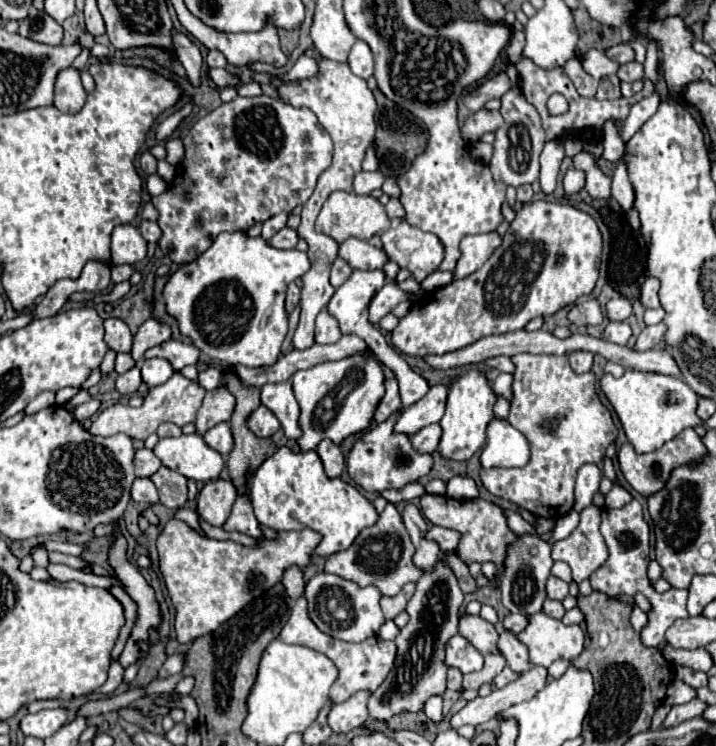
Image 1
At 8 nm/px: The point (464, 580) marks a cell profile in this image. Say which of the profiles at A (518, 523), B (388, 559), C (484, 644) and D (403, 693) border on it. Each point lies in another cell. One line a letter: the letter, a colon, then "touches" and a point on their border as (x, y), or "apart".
A: apart
B: apart
C: apart
D: touches (454, 574)

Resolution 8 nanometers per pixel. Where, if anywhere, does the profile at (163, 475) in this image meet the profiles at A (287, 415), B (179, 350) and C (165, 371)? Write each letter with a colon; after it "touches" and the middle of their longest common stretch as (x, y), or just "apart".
A: apart
B: apart
C: apart

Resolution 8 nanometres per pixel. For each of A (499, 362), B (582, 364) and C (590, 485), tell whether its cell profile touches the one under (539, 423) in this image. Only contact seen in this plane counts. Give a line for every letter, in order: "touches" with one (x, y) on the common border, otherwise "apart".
A: touches (514, 365)
B: touches (573, 369)
C: touches (576, 477)

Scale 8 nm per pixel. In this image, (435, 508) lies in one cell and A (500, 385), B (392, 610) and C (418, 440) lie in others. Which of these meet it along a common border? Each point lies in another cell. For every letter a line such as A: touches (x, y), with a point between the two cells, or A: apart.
A: apart
B: apart
C: apart

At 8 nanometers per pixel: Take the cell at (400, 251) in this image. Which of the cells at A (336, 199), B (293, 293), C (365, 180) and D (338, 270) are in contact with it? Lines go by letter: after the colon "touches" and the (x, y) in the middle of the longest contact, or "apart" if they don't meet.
A: touches (388, 227)
B: apart
C: apart
D: apart

